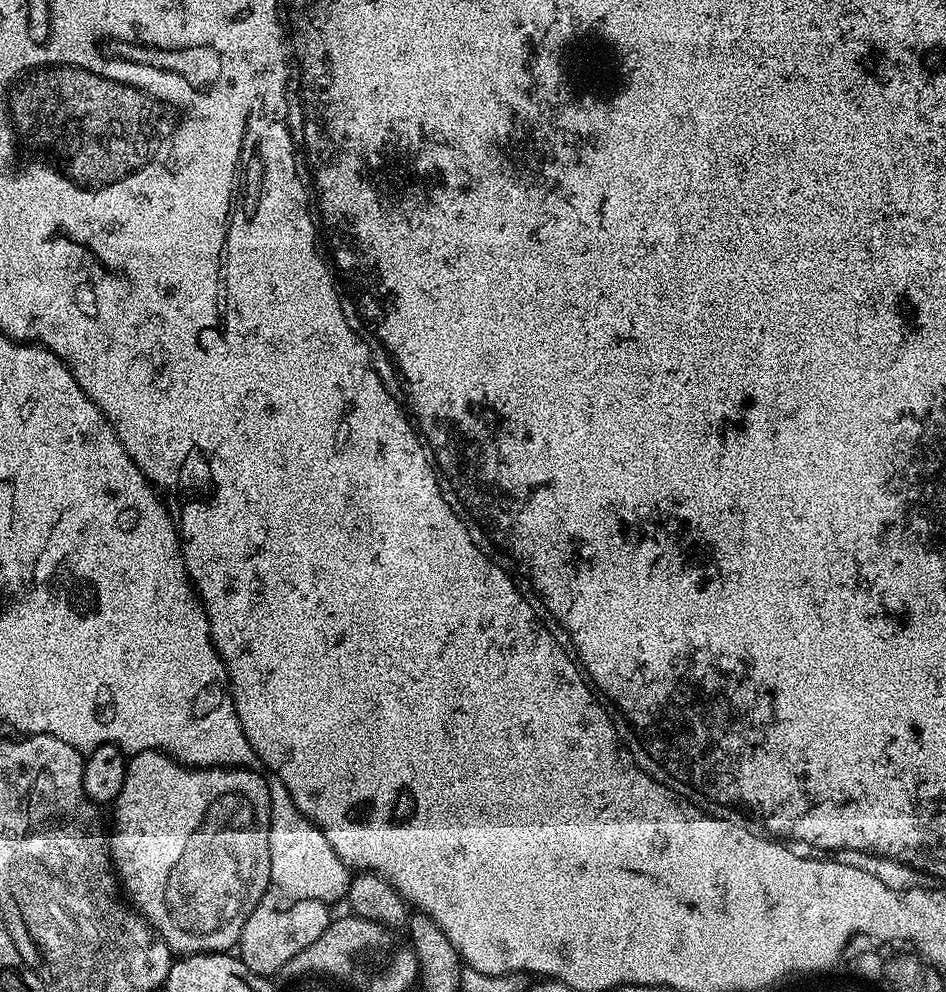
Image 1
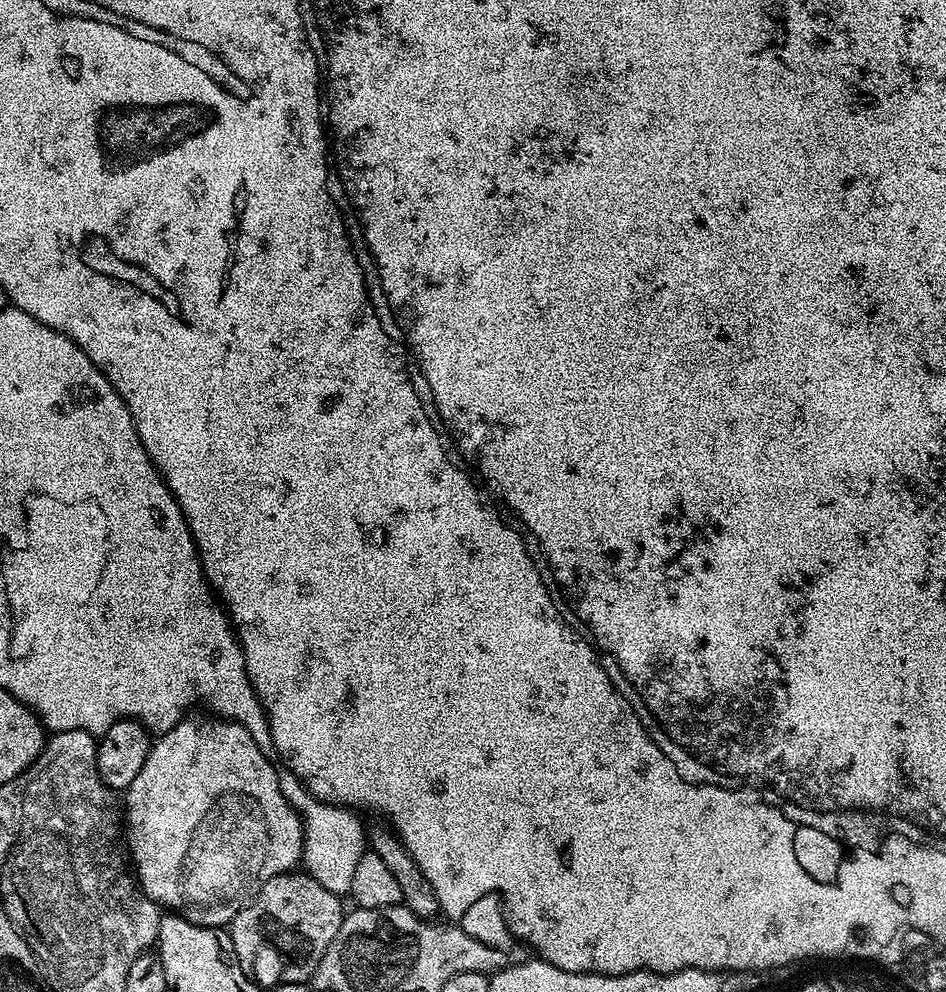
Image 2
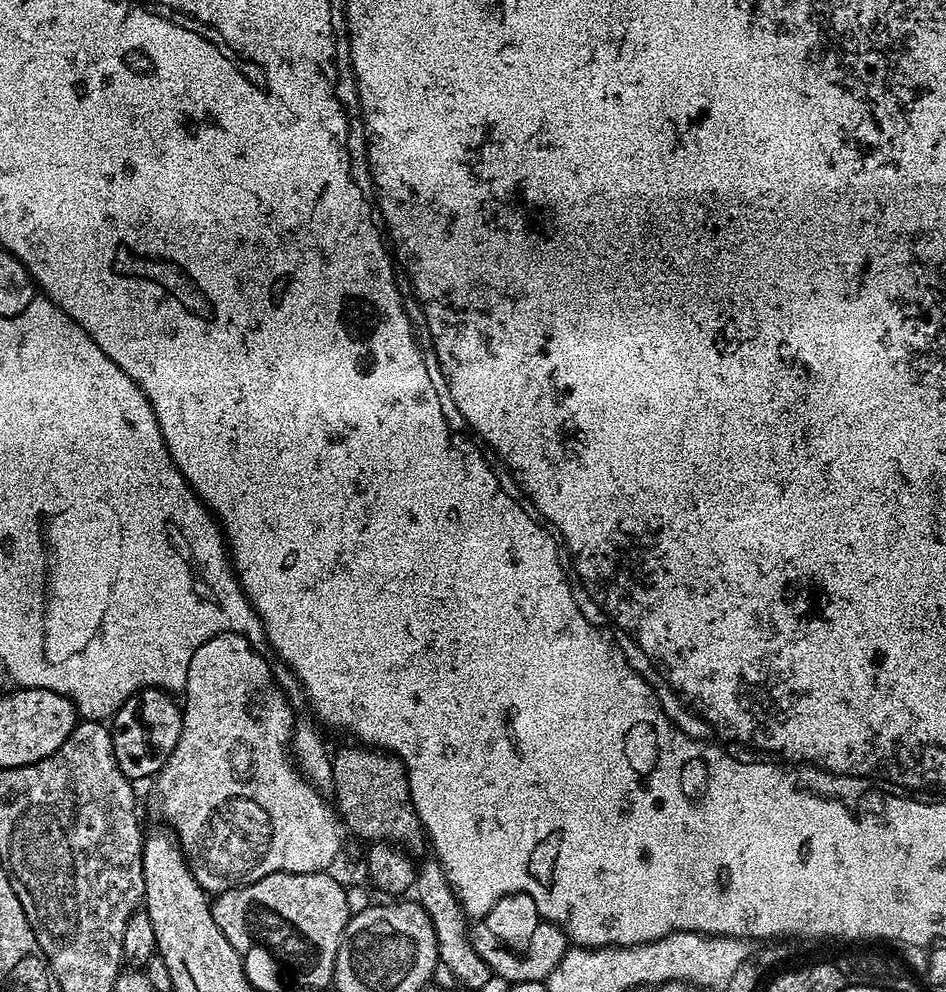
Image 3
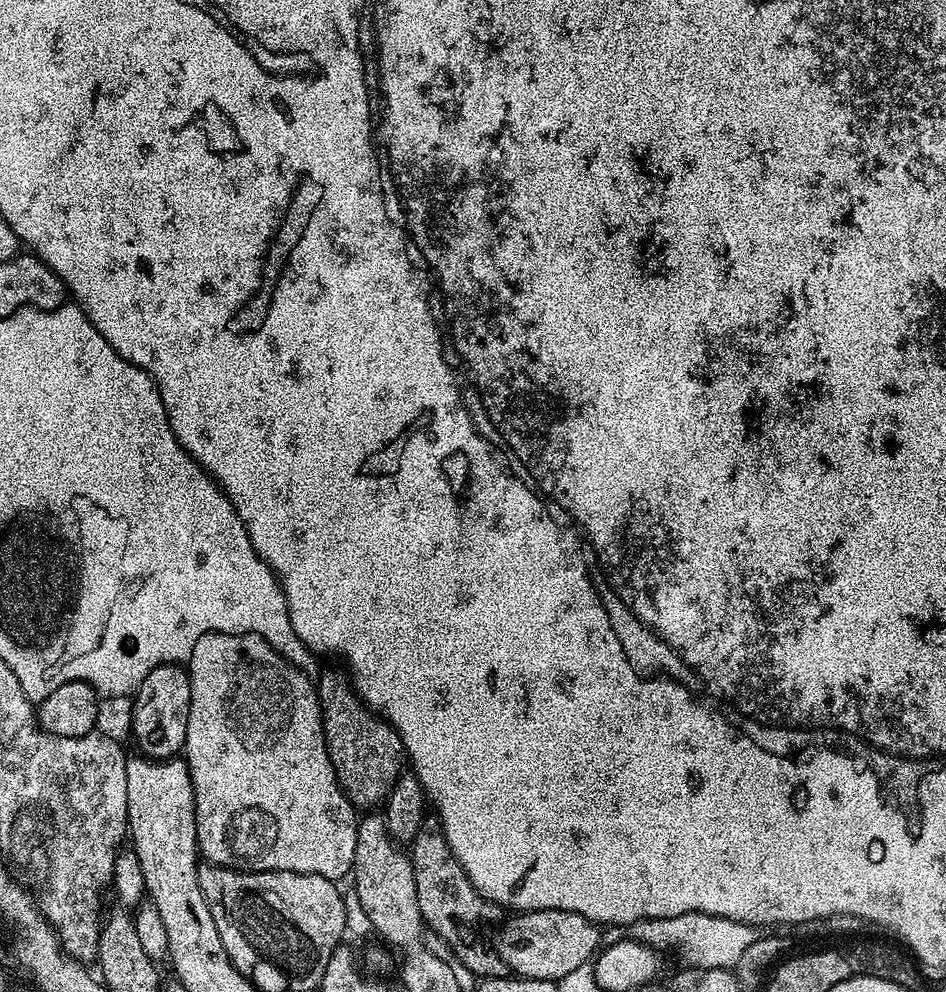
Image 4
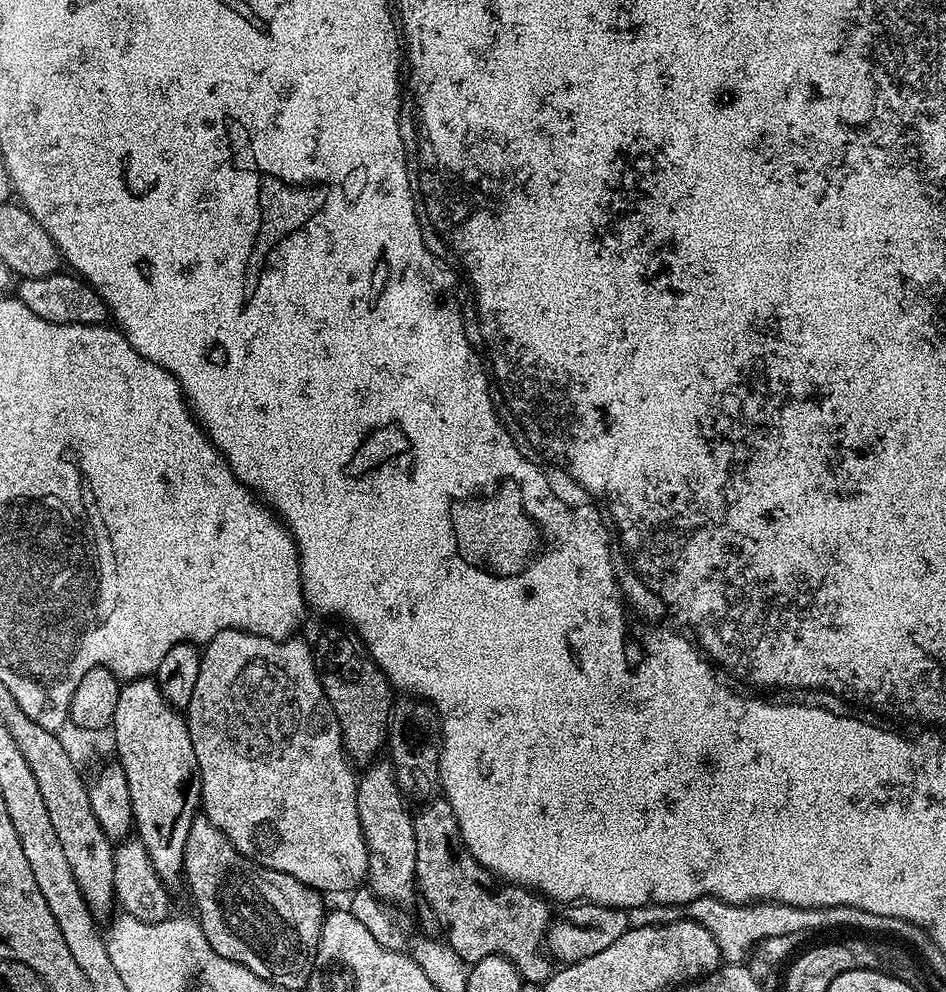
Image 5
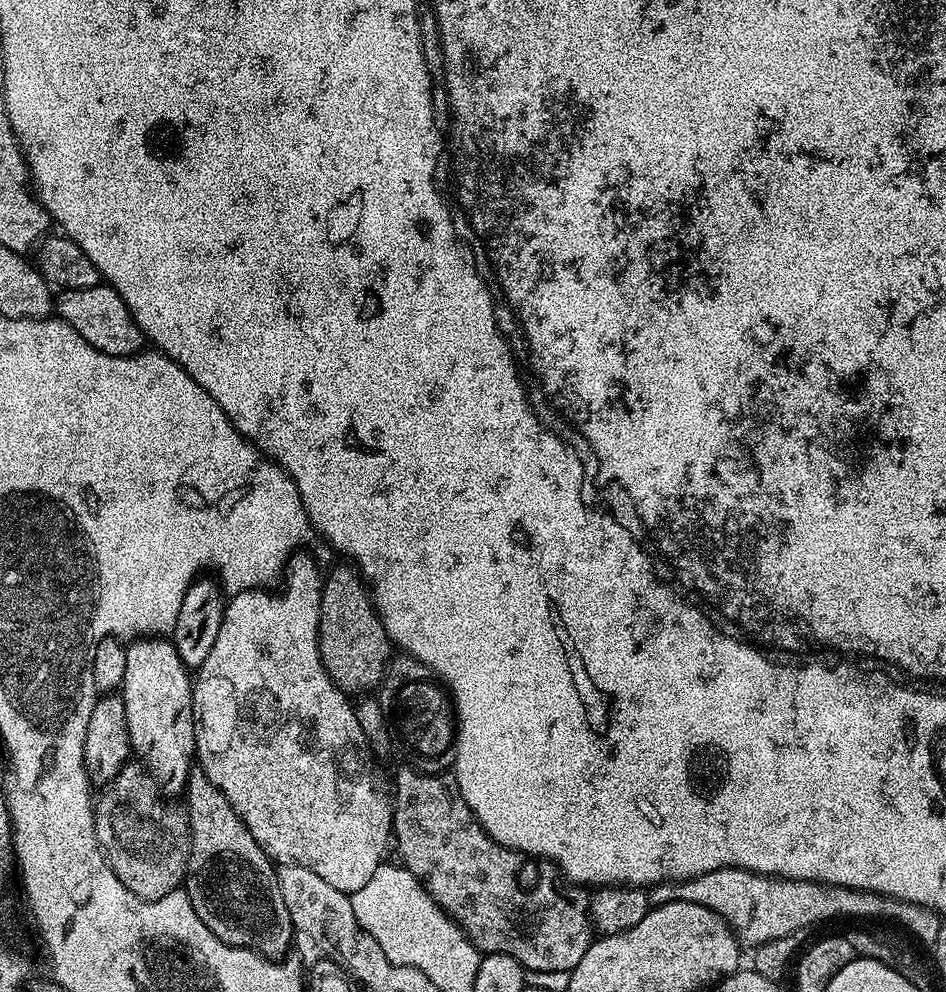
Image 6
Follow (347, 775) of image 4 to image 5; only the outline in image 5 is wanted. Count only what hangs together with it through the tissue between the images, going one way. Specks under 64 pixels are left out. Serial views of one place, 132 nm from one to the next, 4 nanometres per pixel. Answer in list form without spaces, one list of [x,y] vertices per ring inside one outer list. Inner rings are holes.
[[[347,627],[344,628],[328,628],[317,638],[316,644],[314,640],[316,671],[320,674],[322,690],[330,702],[334,714],[338,718],[338,726],[342,734],[344,751],[349,761],[356,766],[367,766],[381,755],[382,749],[385,747],[390,731],[390,725],[388,725],[388,711],[392,708],[394,689],[382,674],[380,667],[372,660],[372,655],[369,654],[359,636]]]

